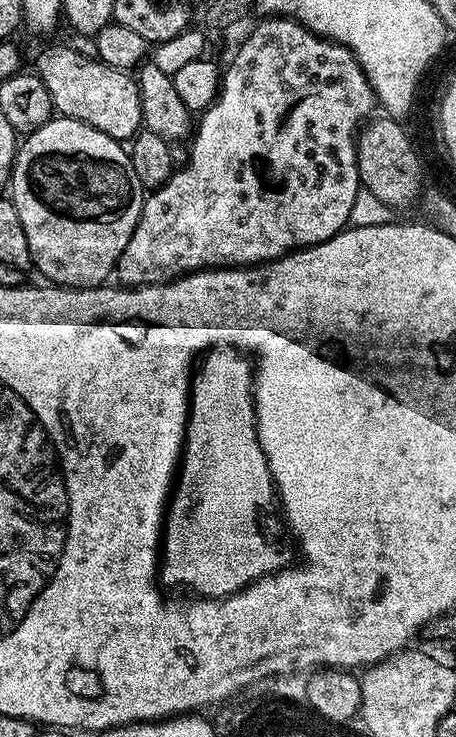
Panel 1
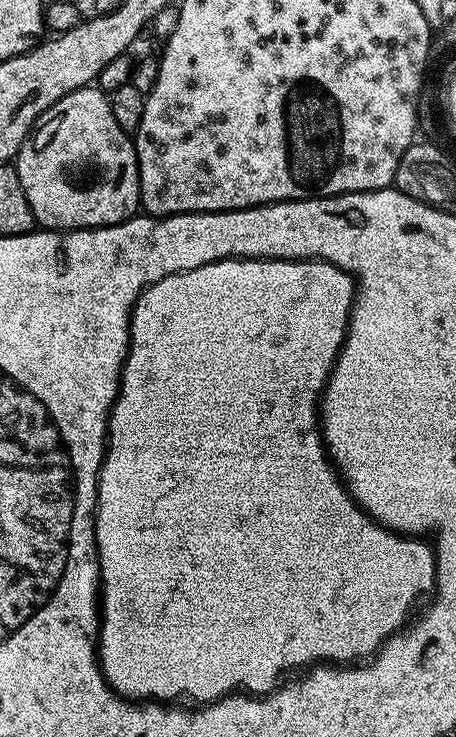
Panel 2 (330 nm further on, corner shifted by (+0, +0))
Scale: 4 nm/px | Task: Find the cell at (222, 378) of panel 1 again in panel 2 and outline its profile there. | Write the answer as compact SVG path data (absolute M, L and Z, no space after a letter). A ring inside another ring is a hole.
M219 260L206 266L198 266L189 272L170 274L154 282L138 299L132 308L132 319L128 321L128 356L124 359L124 369L120 371L120 388L112 403L112 413L108 415L108 434L104 450L104 461L98 478L98 498L96 499L96 560L100 563L100 586L98 589L98 659L100 670L109 688L121 698L132 702L195 702L203 706L223 696L233 694L267 694L275 692L281 683L280 675L291 668L307 669L331 662L344 666L349 662L364 662L376 655L380 645L396 635L409 623L413 615L412 607L420 599L431 597L436 586L436 553L427 539L406 536L392 532L383 524L373 520L344 487L333 463L328 458L328 449L320 430L318 409L324 386L332 375L332 367L340 357L340 347L348 337L348 320L352 317L352 303L356 301L356 281L349 272L324 260Z

